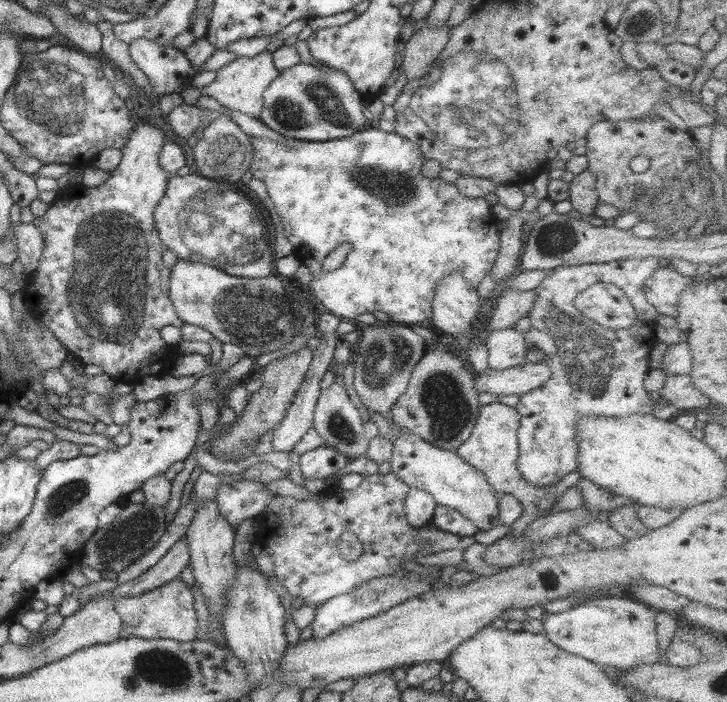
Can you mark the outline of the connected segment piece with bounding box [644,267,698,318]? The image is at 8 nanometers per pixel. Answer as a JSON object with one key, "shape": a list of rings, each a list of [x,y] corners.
{"shape":[[[668,267],[658,268],[645,280],[644,295],[660,315],[676,318],[680,295],[686,288],[696,284],[697,279],[683,276]]]}

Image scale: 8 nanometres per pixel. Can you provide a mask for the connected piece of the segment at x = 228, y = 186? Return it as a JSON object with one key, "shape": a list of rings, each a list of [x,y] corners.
{"shape":[[[200,174],[170,175],[164,197],[154,212],[162,244],[179,260],[202,262],[232,276],[274,274],[272,244],[265,241],[266,224],[260,220],[259,204],[250,194],[242,196],[233,183],[209,179]]]}

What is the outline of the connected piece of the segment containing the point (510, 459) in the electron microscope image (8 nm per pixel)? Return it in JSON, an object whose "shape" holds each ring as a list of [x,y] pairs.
{"shape":[[[499,402],[486,404],[479,407],[479,418],[473,429],[472,435],[464,441],[456,450],[457,454],[473,468],[486,475],[486,481],[494,489],[494,492],[500,494],[512,494],[516,500],[520,501],[523,506],[523,512],[512,525],[508,536],[513,538],[522,537],[528,526],[538,519],[542,518],[542,511],[550,508],[553,510],[554,504],[560,500],[562,493],[566,492],[570,486],[577,486],[582,480],[582,475],[578,471],[563,476],[556,484],[549,487],[534,486],[522,475],[520,475],[517,459],[519,456],[519,444],[517,431],[520,425],[520,414],[516,408],[506,406]]]}

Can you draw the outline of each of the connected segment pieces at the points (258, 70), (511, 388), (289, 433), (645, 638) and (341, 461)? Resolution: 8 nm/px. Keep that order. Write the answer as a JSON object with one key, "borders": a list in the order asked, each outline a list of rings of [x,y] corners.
{"borders":[[[[265,51],[253,58],[237,57],[230,64],[220,67],[215,80],[200,90],[202,95],[215,98],[224,110],[234,110],[258,119],[264,104],[264,90],[278,74],[280,71],[274,65],[272,53]]],[[[544,362],[524,363],[507,369],[486,369],[478,373],[475,389],[479,394],[495,394],[496,397],[518,397],[540,388],[552,377],[552,370]]],[[[319,311],[318,315],[321,319],[317,327],[320,344],[313,352],[314,358],[312,359],[310,368],[308,368],[304,375],[304,380],[301,381],[300,389],[298,389],[298,393],[293,399],[293,403],[290,407],[291,409],[287,410],[285,418],[279,423],[280,428],[274,431],[274,440],[272,441],[273,452],[291,452],[294,446],[298,444],[298,441],[308,433],[308,430],[313,428],[313,415],[318,398],[321,394],[320,382],[322,382],[322,377],[326,374],[326,371],[329,370],[331,362],[333,362],[334,348],[336,348],[336,342],[340,340],[336,331],[338,324],[340,324],[342,320],[341,317],[334,316],[324,311]]],[[[618,593],[592,597],[588,603],[564,612],[549,614],[542,624],[544,634],[558,648],[581,656],[601,668],[615,666],[630,670],[658,661],[657,611],[642,602],[636,603]]],[[[324,444],[324,446],[300,456],[300,469],[304,478],[326,479],[346,471],[350,461],[348,457],[343,456],[338,450]]]]}

